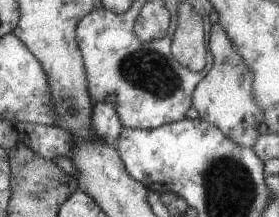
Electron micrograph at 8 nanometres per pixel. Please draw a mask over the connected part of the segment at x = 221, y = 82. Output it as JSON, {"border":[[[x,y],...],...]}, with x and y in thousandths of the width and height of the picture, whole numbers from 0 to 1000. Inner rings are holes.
{"border":[[[785,101],[753,120],[746,230],[760,244],[763,295],[699,406],[685,493],[703,502],[720,553],[781,590],[814,636],[900,682],[928,627],[918,581],[939,567],[939,507],[903,452],[903,336],[860,276],[857,240],[846,240]]]}

